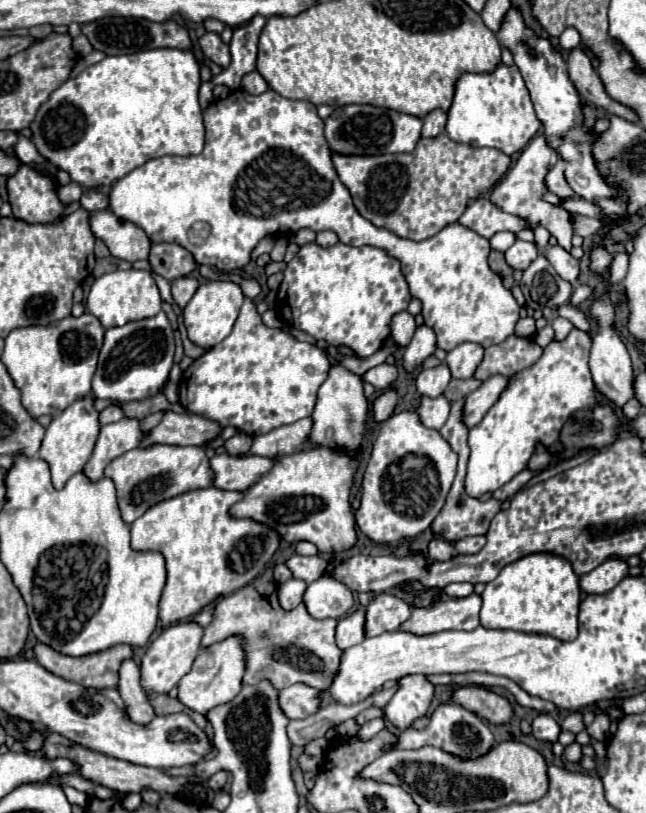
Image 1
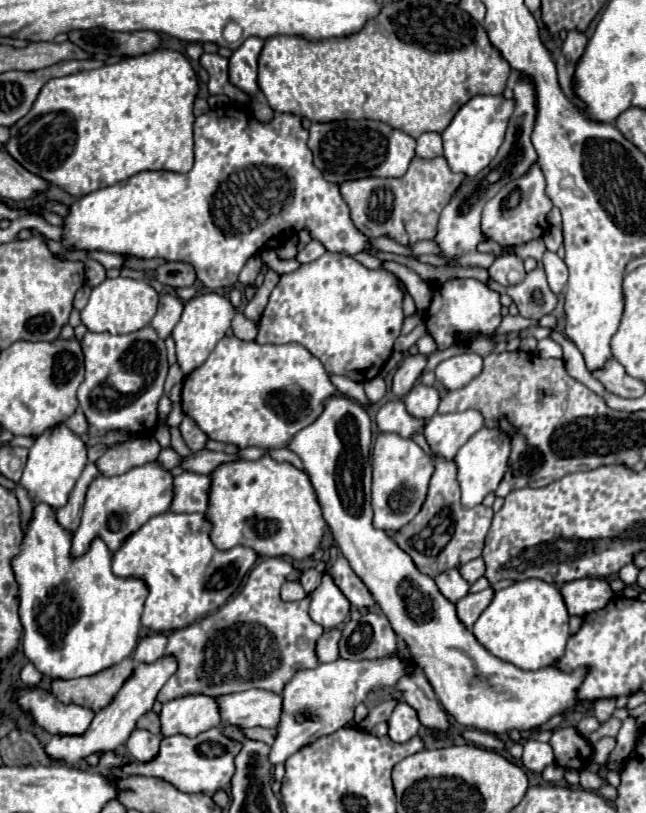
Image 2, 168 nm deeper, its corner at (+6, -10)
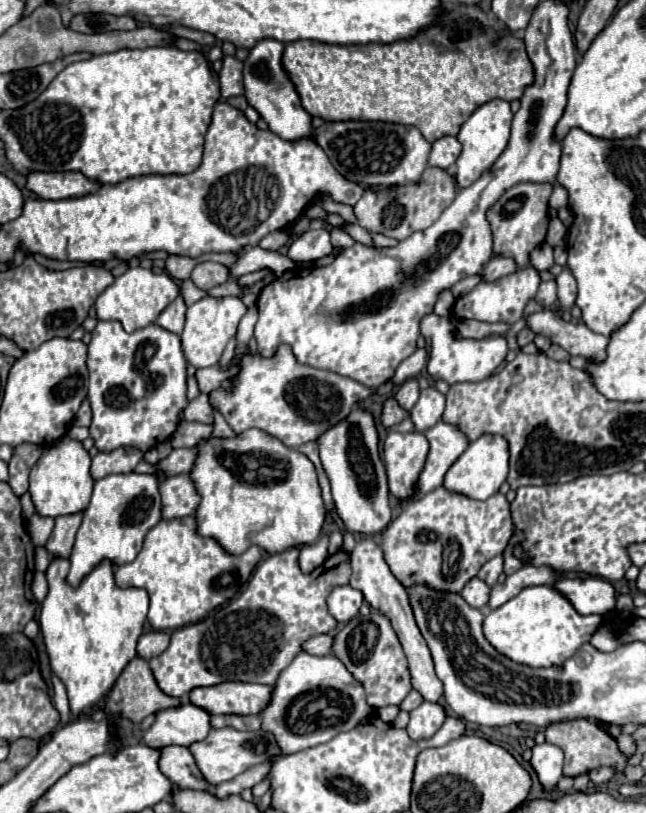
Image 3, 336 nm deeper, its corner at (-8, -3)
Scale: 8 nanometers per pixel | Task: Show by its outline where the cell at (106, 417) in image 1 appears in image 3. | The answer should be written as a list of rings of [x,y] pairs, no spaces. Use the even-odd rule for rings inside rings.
[[[84,399],[84,401],[82,401],[82,405],[80,405],[80,409],[78,409],[78,413],[76,413],[76,417],[74,417],[74,425],[88,427],[88,425],[90,425],[90,421],[92,421],[90,403],[88,403],[88,399]]]

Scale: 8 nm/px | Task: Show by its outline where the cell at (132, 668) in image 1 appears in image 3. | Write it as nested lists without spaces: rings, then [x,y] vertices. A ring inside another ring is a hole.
[[[164,747],[160,753],[160,769],[176,787],[210,791],[212,785],[202,777],[192,753],[186,747]]]

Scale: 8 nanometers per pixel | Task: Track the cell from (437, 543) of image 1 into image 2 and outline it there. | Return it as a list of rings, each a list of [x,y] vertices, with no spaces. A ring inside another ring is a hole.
[[[450,568],[448,572],[440,572],[440,576],[434,578],[440,592],[450,600],[450,602],[458,602],[460,598],[464,598],[468,594],[470,584],[460,576],[460,572],[456,568]]]

